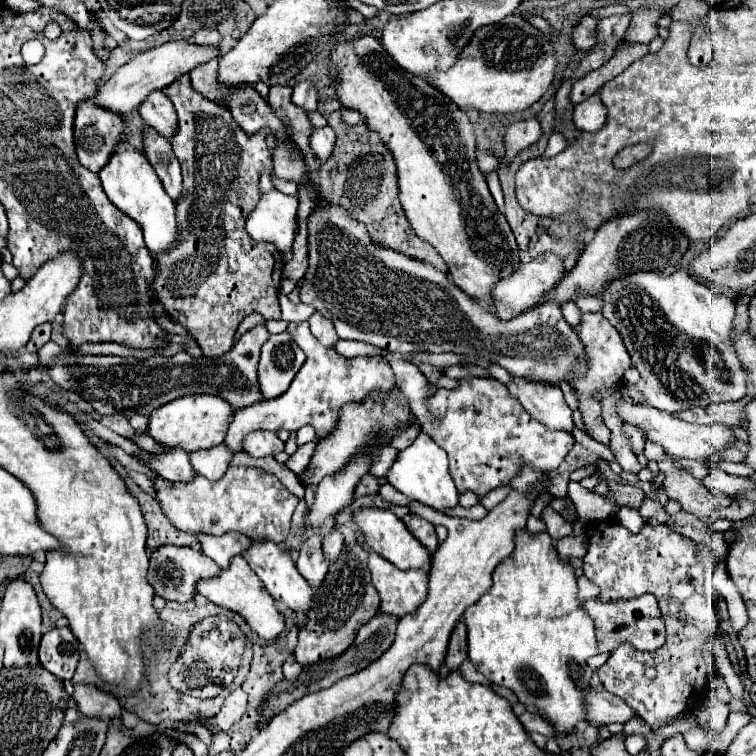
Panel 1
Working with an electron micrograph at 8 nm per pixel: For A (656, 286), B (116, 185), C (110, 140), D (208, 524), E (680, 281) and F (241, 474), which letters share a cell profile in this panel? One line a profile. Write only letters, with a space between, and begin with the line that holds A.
A E
B
C
D F

